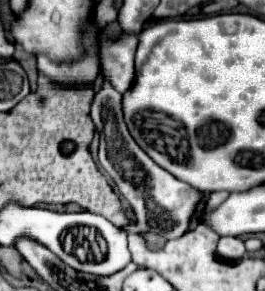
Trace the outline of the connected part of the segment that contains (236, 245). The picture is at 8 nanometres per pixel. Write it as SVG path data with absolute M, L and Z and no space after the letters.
M220 237L216 249L217 255L226 261L238 261L246 255L242 237Z

